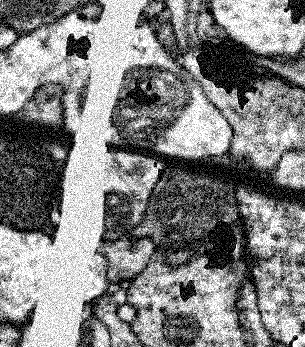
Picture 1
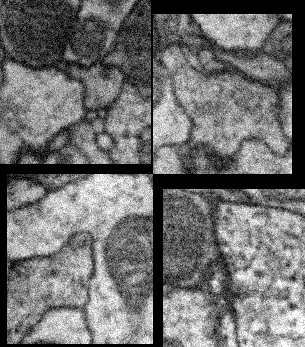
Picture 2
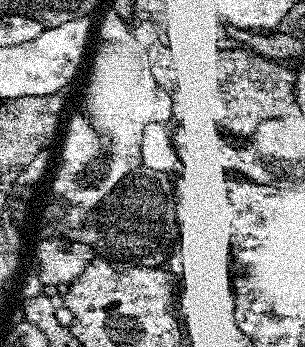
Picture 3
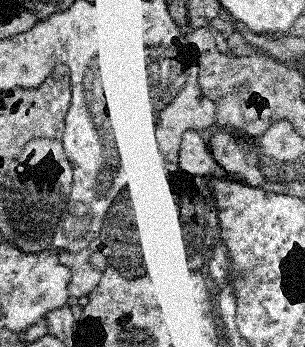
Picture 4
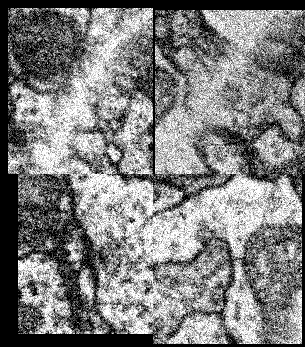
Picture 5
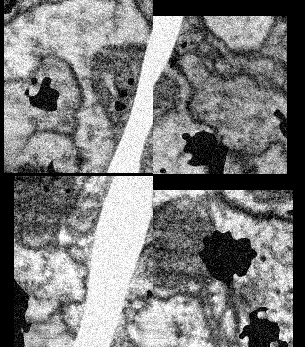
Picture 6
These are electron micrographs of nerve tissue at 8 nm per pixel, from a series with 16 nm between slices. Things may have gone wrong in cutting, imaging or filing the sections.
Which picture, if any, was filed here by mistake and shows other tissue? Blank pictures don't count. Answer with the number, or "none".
none

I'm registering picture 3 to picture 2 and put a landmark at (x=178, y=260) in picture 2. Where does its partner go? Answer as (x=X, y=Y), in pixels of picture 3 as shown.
(x=144, y=240)

